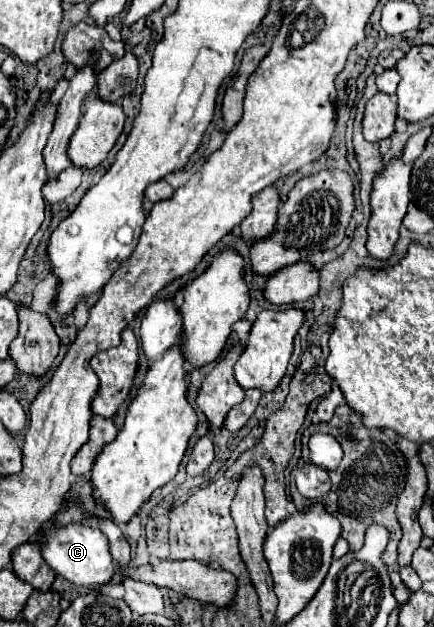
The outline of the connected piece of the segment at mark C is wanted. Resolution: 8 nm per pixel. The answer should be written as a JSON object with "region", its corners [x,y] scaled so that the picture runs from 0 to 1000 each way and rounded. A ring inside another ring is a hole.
{"region":[[[182,834],[159,837],[108,837],[99,856],[99,892],[108,901],[131,911],[141,920],[164,927],[168,933],[191,933],[205,939],[224,939],[247,933],[260,923],[265,901],[251,879],[251,860],[219,841],[196,841]]]}

